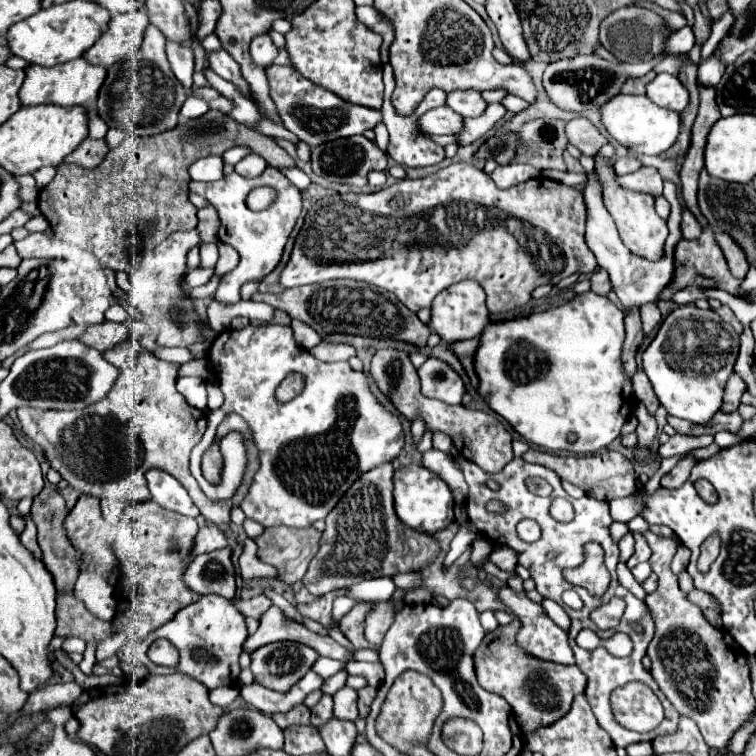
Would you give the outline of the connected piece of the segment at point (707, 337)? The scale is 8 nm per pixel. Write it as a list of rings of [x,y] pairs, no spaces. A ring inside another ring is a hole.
[[[686,304],[662,320],[656,338],[642,352],[642,368],[668,414],[694,424],[708,424],[722,408],[724,386],[734,370],[738,348],[740,338],[728,322],[712,310]]]

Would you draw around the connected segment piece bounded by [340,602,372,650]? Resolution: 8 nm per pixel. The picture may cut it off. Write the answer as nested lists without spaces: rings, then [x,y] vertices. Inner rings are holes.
[[[362,602],[354,606],[342,620],[340,620],[340,630],[344,636],[352,642],[352,646],[358,648],[372,648],[372,644],[364,638],[364,618],[368,614],[368,602]]]

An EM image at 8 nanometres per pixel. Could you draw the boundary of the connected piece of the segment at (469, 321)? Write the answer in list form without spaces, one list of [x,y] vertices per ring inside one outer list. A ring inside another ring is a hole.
[[[462,280],[460,284],[454,284],[454,286],[446,288],[432,302],[430,328],[436,334],[440,334],[440,338],[444,342],[458,342],[458,340],[474,338],[488,326],[488,322],[490,322],[490,312],[486,308],[486,294],[472,280]]]

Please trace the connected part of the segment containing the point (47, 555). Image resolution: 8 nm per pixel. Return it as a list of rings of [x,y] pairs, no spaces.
[[[46,486],[42,490],[40,496],[34,498],[34,504],[30,508],[30,516],[38,526],[38,544],[44,552],[44,566],[48,568],[48,572],[54,576],[54,584],[58,590],[74,588],[74,582],[78,578],[78,550],[72,546],[72,542],[66,538],[66,530],[64,530],[64,518],[68,516],[68,508],[64,504],[64,498],[60,496],[60,492],[54,486]]]

